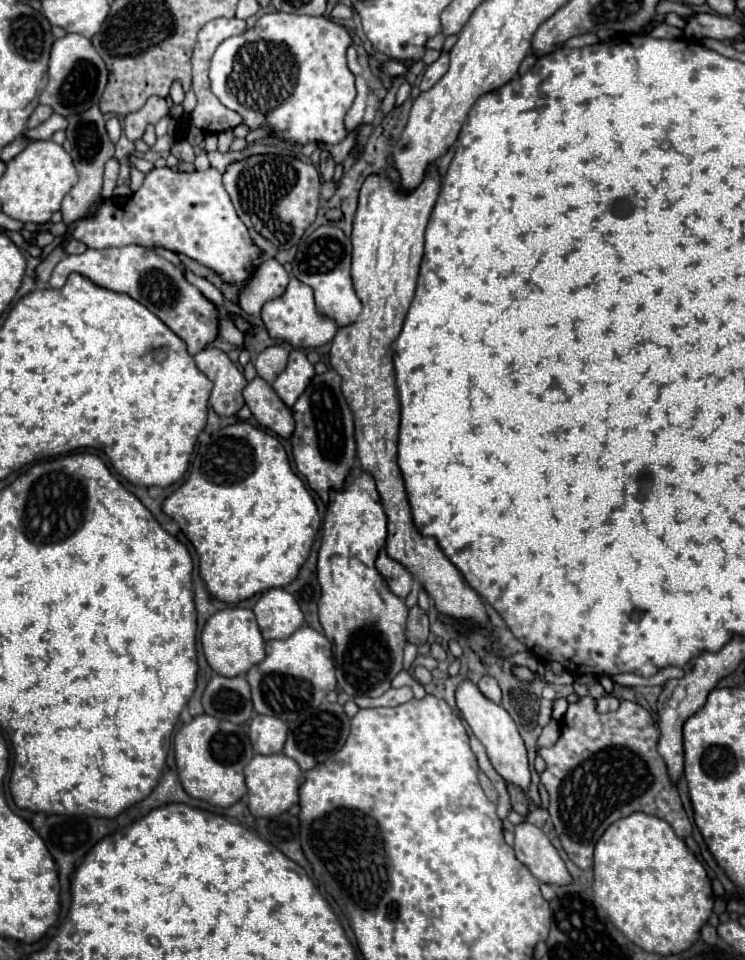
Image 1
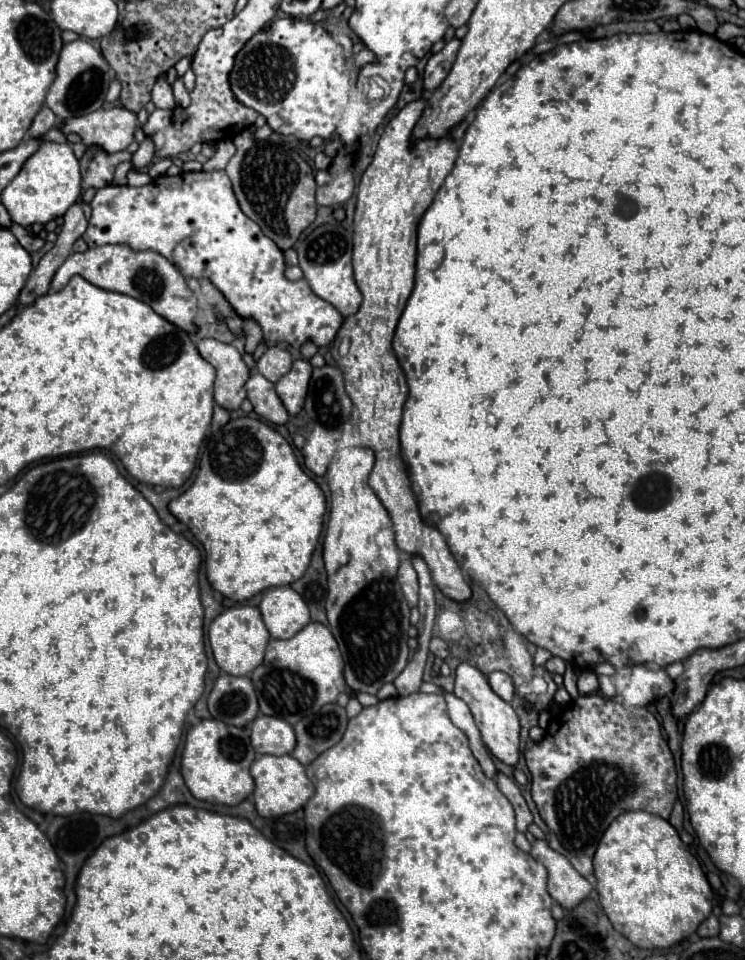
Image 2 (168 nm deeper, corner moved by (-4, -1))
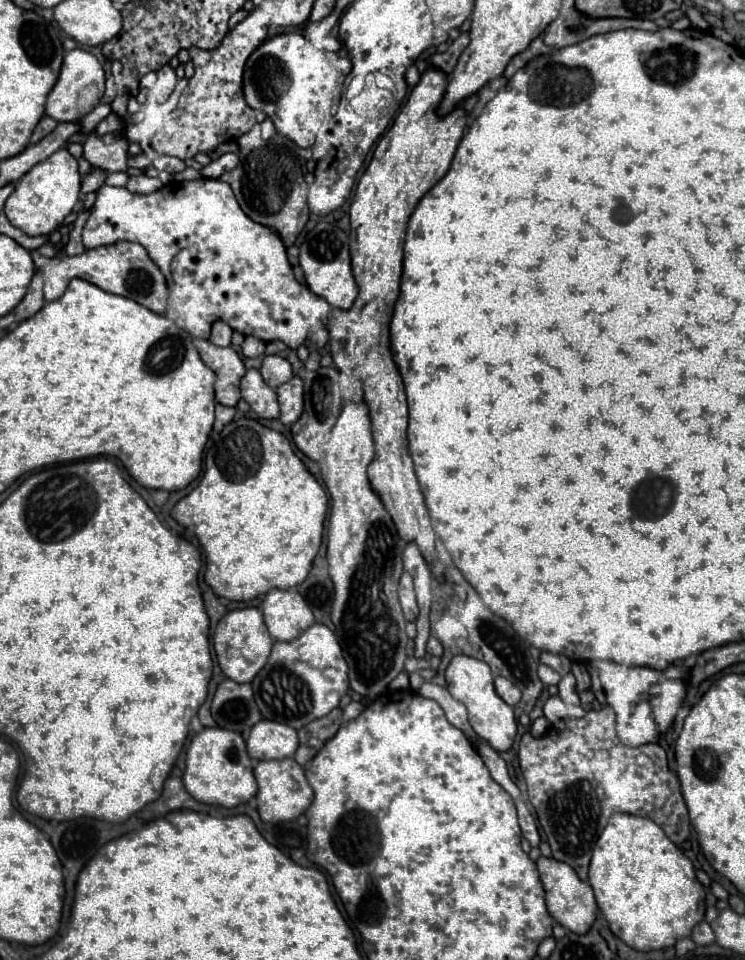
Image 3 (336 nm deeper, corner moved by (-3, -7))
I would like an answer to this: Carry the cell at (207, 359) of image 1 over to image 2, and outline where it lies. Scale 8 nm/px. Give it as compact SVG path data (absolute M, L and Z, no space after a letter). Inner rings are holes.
M202 339L198 343L198 351L202 359L206 359L216 369L216 383L214 383L216 405L220 405L226 411L240 409L242 401L246 399L244 385L250 373L238 349L234 345L220 343L216 339Z

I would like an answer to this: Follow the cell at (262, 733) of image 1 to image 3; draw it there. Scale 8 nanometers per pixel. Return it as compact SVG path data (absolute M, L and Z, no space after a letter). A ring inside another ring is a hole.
M261 719L247 739L251 759L285 759L297 751L297 731L285 723Z

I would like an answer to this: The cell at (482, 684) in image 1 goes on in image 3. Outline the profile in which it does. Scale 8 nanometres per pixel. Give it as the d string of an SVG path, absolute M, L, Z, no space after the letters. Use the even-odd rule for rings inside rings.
M495 677L495 689L497 689L497 695L511 707L517 705L521 699L521 691L505 677Z

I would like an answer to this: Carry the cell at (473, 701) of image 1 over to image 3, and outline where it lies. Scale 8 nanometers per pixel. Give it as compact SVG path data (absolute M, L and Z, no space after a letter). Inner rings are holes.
M455 655L445 671L445 679L447 679L447 689L449 693L461 701L467 711L469 711L469 723L475 729L475 733L485 739L493 749L497 751L507 751L513 745L513 739L517 735L517 721L515 721L515 713L513 707L507 705L493 687L493 675L491 669L485 661L467 657L467 655Z

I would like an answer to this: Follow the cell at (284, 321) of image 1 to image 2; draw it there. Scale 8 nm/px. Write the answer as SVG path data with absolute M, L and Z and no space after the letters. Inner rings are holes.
M198 171L182 173L176 177L162 175L144 187L108 185L96 191L90 207L92 217L86 233L82 235L90 247L128 245L132 251L156 251L174 263L186 279L208 277L224 293L240 317L254 317L254 321L258 321L264 333L264 341L288 343L294 349L300 349L308 341L318 347L326 347L332 343L344 321L344 317L330 303L320 299L310 289L308 281L288 281L284 277L286 265L282 251L274 245L272 239L262 235L258 223L240 211L230 179L224 171Z

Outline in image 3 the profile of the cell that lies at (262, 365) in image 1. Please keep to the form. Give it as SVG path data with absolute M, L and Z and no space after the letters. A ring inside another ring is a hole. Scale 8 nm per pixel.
M267 355L267 357L263 359L263 365L261 365L259 371L261 371L265 383L267 383L269 387L273 387L273 389L277 389L279 385L287 383L287 381L293 377L293 373L291 373L291 363L289 363L287 359L279 357L279 355Z

